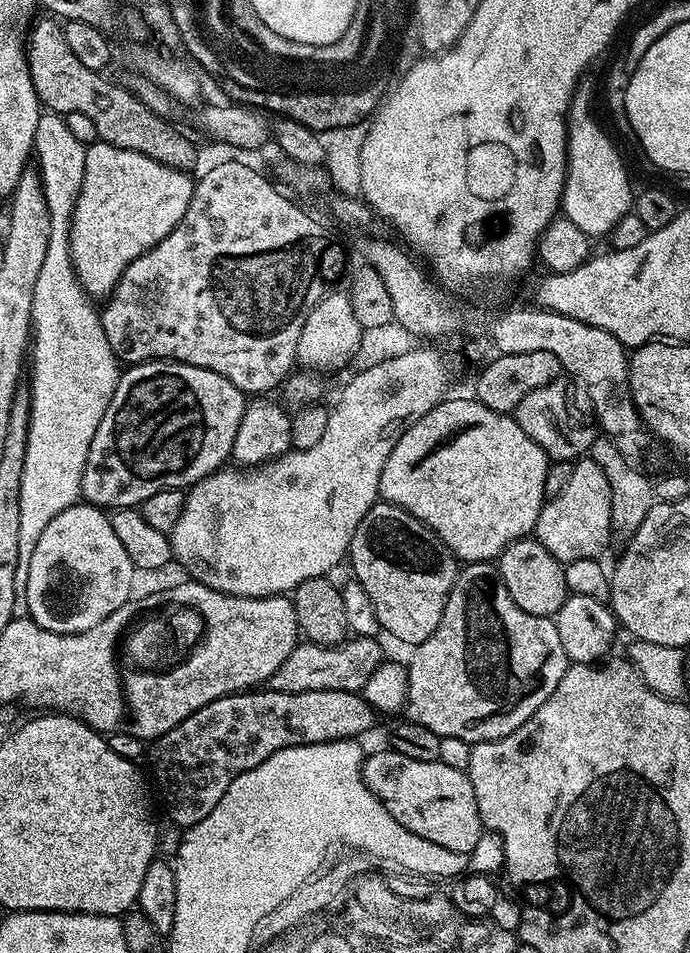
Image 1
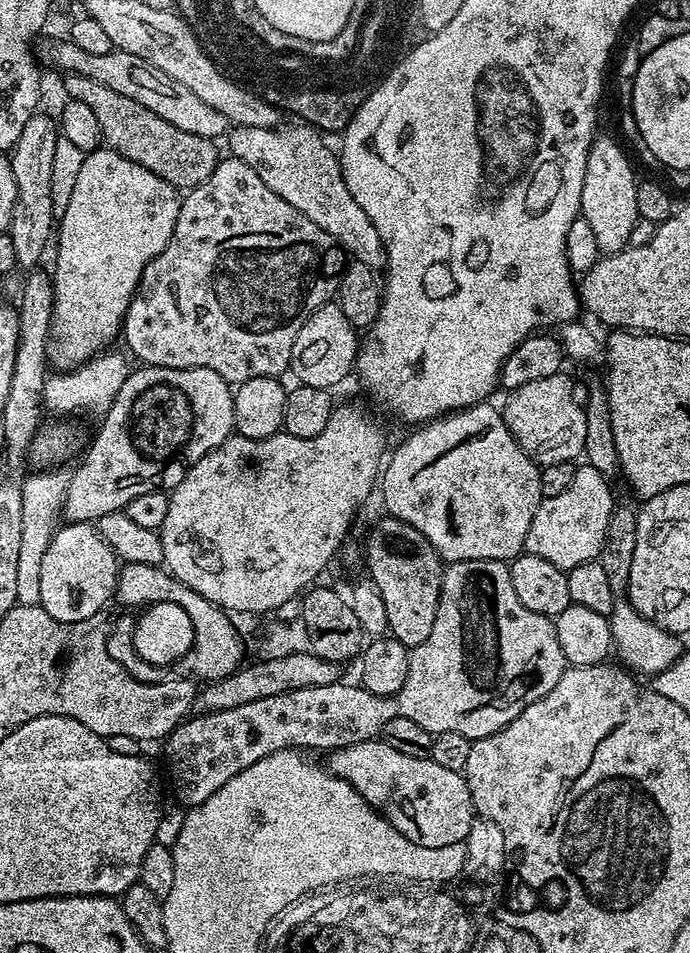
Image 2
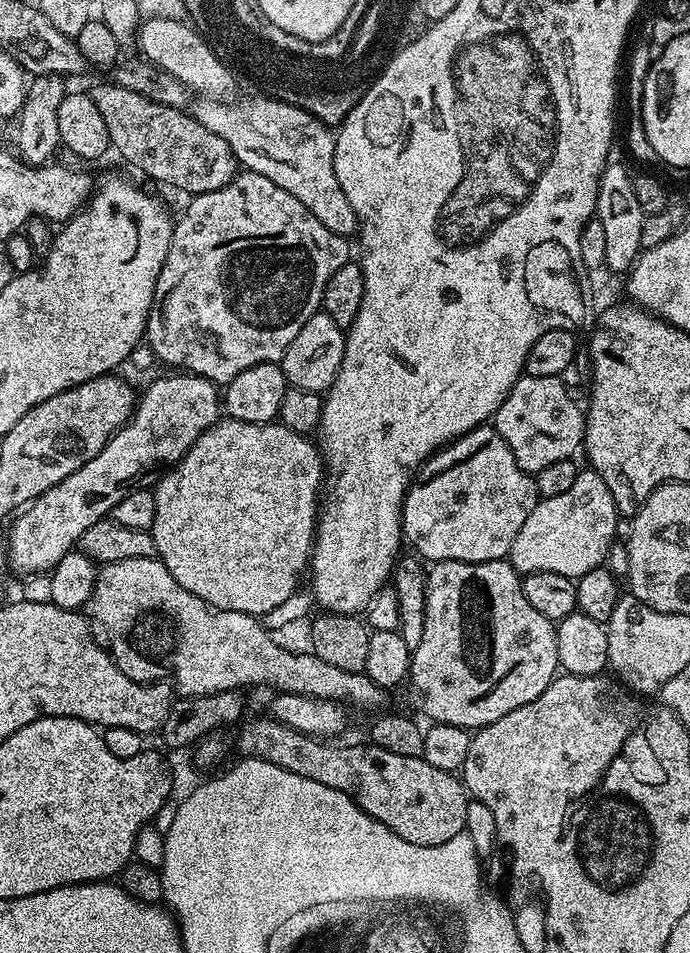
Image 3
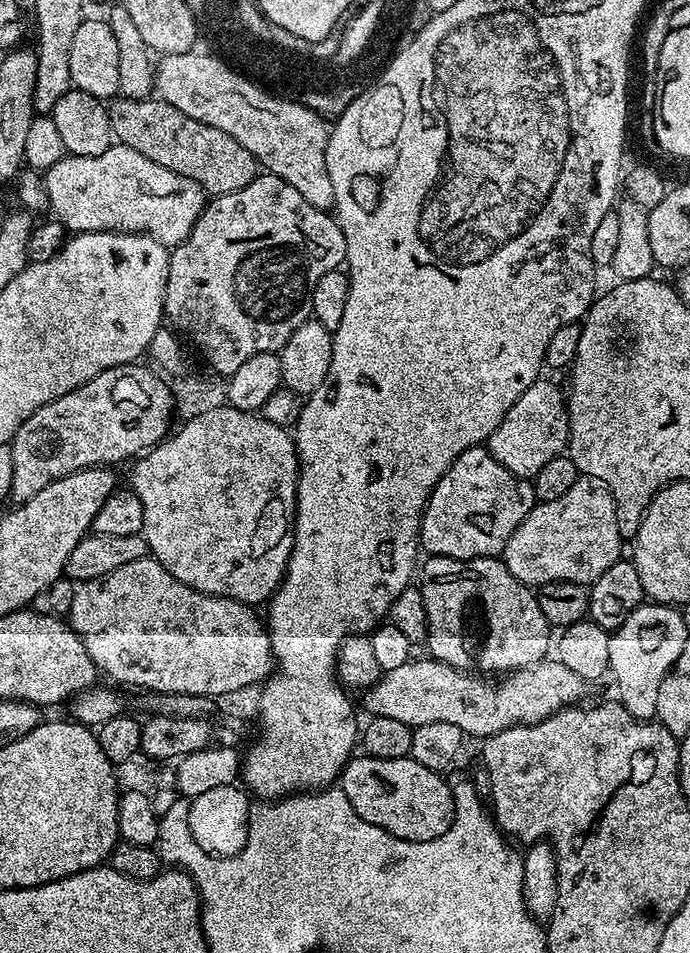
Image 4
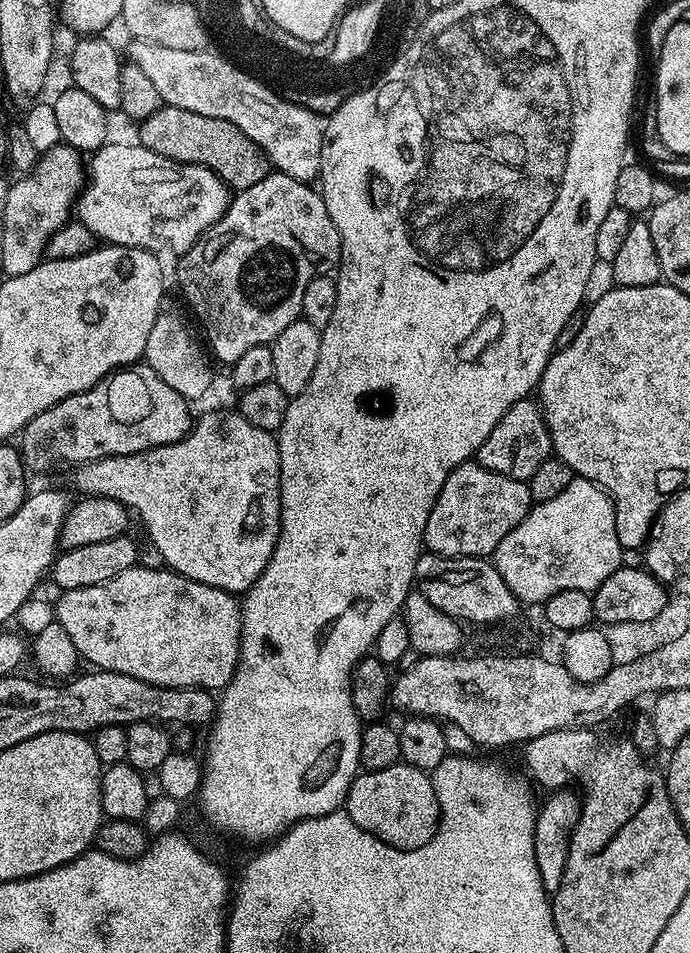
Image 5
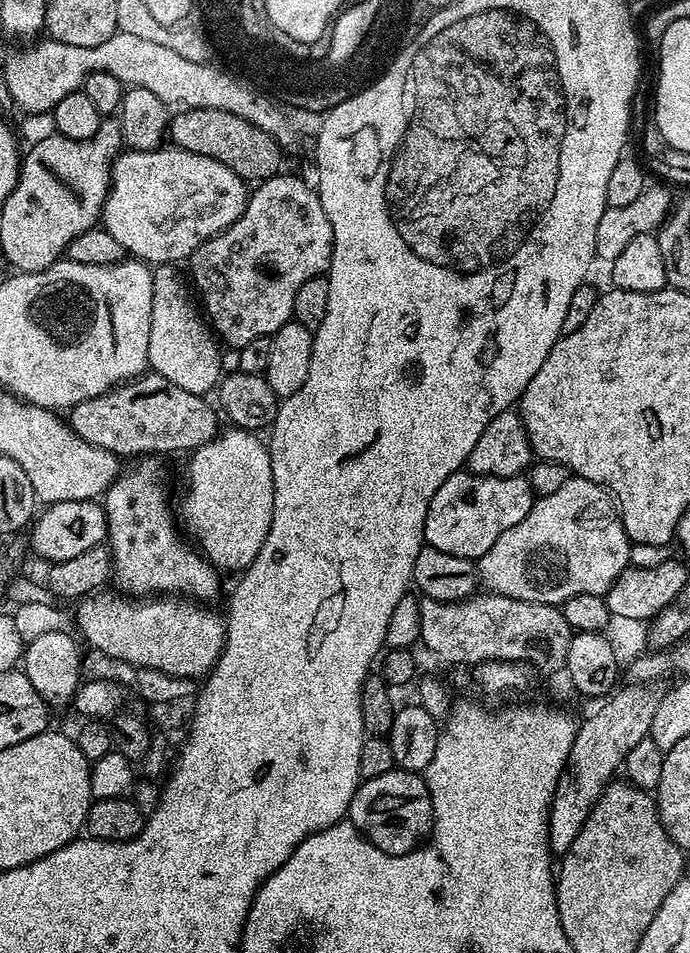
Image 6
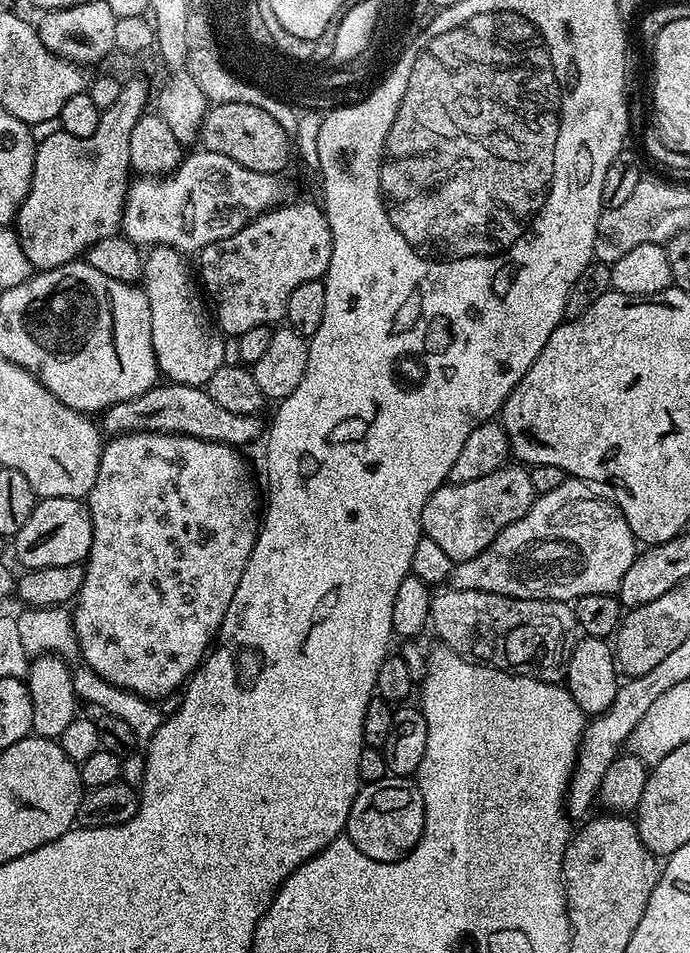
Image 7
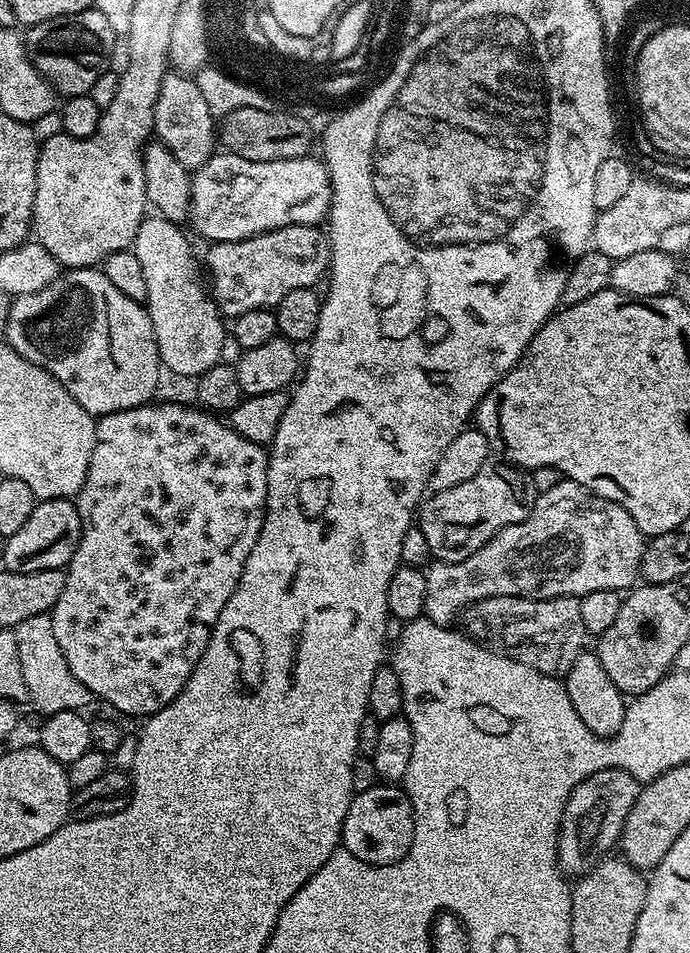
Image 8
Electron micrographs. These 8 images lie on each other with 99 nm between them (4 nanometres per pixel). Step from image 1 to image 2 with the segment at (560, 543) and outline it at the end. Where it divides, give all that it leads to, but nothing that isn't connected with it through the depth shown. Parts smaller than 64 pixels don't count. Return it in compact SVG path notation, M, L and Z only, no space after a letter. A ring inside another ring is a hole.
M587 462L581 463L574 474L574 482L570 482L562 494L541 499L534 522L530 522L530 530L526 534L524 552L529 556L546 558L546 562L554 562L554 566L565 570L597 559L614 509L612 488L608 482L607 475Z

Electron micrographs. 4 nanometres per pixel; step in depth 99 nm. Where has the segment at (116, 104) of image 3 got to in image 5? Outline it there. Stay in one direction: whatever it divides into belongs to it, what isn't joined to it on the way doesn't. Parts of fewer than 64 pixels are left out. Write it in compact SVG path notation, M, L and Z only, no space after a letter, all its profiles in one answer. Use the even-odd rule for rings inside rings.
M161 106L154 114L150 114L150 118L139 121L138 128L140 128L139 143L145 148L154 150L154 154L162 154L162 158L170 158L179 164L201 164L220 176L220 181L228 185L229 189L249 188L254 186L254 182L262 182L262 178L266 178L269 174L268 156L258 145L250 142L250 138L246 138L246 134L242 134L242 130L234 126L234 122L226 122L222 118L206 118L206 114L194 114L181 108Z

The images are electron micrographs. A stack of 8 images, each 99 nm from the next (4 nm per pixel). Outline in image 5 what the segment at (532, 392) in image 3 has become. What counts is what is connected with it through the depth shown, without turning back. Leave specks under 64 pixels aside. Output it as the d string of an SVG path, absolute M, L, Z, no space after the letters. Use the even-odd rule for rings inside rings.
M529 398L514 402L506 414L490 430L490 438L478 446L474 460L486 470L494 470L494 474L506 474L506 478L527 481L553 455L552 439L548 433L548 427L544 421L544 411L535 399Z

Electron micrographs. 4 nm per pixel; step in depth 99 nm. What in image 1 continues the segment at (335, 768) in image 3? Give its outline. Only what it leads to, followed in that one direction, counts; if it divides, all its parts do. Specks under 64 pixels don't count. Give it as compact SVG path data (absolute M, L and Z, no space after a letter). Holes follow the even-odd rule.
M391 750L365 755L362 771L368 789L406 830L418 834L418 838L426 838L426 842L446 846L446 850L467 853L474 850L482 825L467 771L454 770L454 766L446 766L441 760L417 762Z

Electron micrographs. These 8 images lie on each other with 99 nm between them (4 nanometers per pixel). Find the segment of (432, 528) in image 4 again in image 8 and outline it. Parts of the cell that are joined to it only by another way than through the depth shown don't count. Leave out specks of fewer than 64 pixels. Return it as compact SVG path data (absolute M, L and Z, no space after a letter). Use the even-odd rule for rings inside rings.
M489 462L482 470L478 470L478 474L474 474L474 478L462 482L462 486L454 486L445 492L429 495L423 501L418 512L418 527L422 530L422 534L426 534L426 542L430 542L430 550L437 561L449 564L470 558L470 554L474 554L474 550L490 542L494 534L498 534L506 526L522 522L532 513L538 493L532 487L531 479L519 467L507 462L499 463Z

